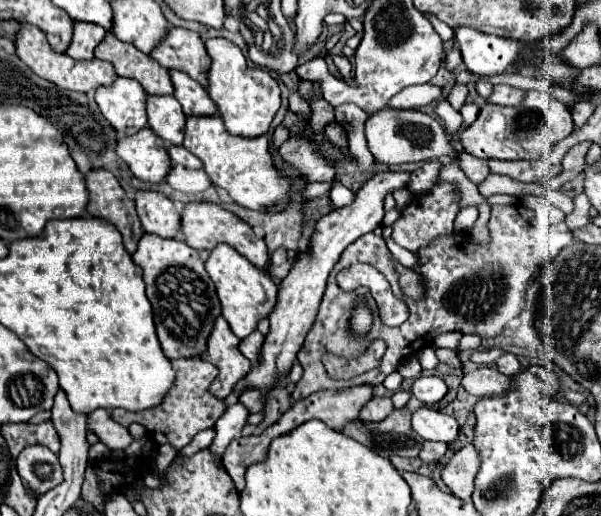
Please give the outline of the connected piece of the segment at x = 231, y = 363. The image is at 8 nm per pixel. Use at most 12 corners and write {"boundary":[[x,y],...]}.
{"boundary":[[220,315],[208,337],[202,361],[220,371],[208,391],[228,397],[250,371],[240,339]]}

